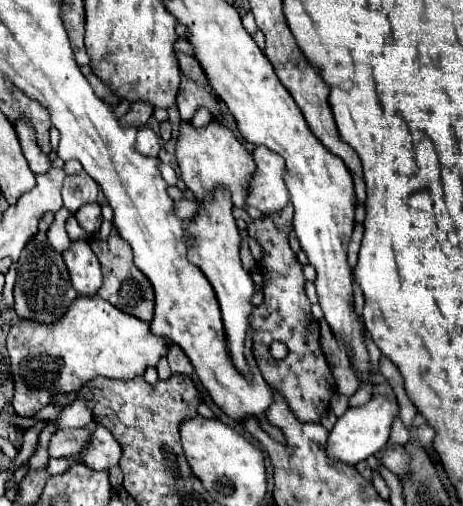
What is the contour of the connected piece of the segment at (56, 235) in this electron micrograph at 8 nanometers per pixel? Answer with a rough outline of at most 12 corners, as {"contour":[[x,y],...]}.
{"contour":[[63,208],[55,214],[55,222],[47,232],[57,252],[71,244],[65,234],[65,220],[71,212]]}

